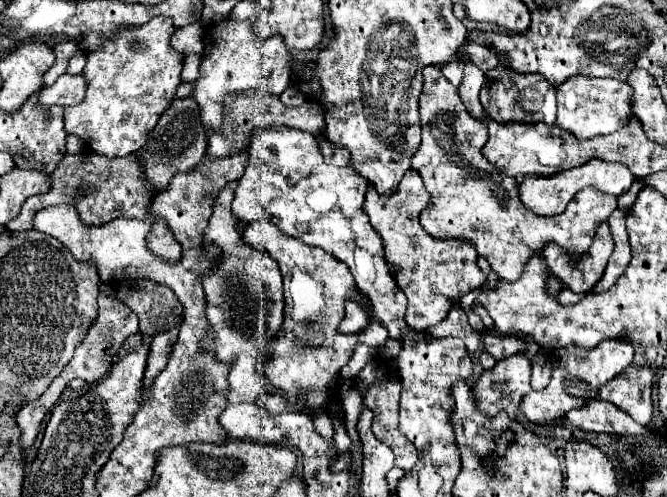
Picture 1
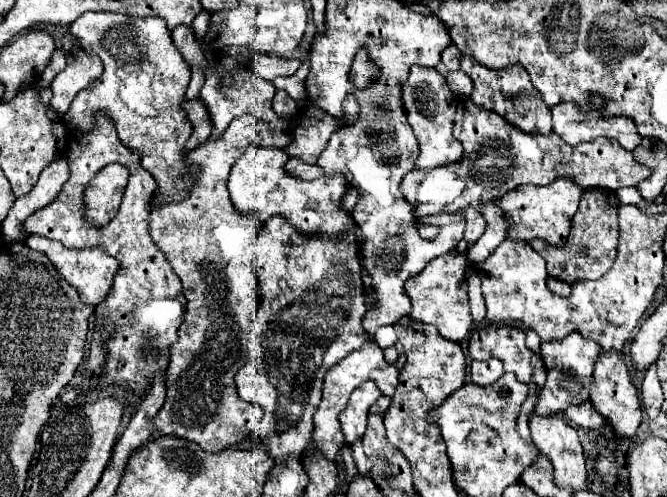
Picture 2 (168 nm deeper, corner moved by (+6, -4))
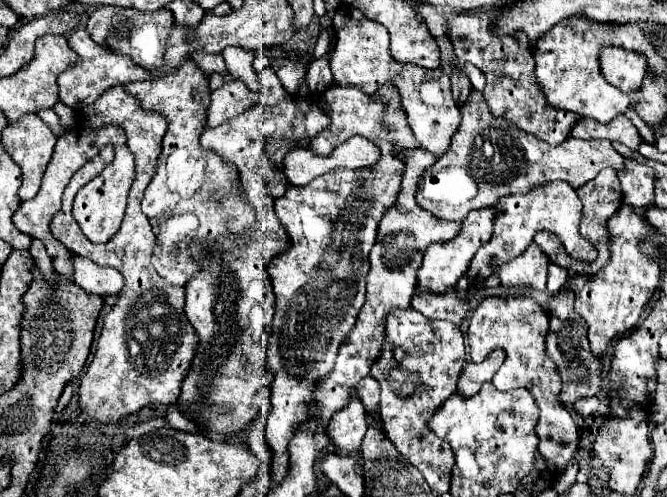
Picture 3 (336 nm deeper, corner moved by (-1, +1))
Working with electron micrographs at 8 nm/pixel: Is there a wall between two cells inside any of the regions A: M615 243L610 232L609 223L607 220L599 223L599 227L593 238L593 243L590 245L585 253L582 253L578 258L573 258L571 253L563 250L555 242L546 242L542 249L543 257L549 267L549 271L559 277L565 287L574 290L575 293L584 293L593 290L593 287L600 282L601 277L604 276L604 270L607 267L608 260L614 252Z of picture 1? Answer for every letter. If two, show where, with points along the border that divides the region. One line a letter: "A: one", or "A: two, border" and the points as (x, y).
A: one

